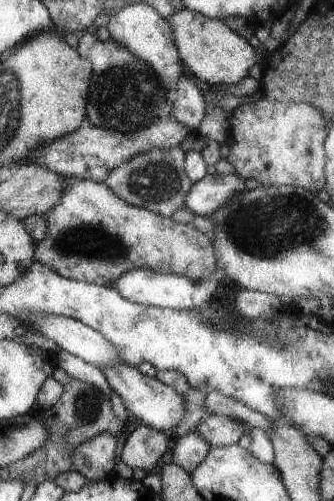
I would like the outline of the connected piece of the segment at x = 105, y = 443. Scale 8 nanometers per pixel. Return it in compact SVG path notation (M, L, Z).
M98 433L84 441L70 453L72 467L88 481L111 477L116 459L116 440L116 436L110 433Z

